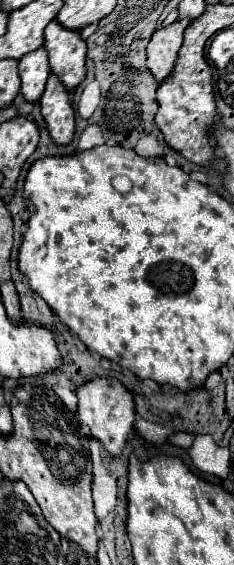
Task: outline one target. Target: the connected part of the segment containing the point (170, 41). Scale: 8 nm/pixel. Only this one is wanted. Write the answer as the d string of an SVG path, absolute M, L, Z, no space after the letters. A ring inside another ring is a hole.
M182 18L172 22L170 26L158 28L152 34L152 40L148 44L148 68L156 76L158 82L162 82L170 70L174 70L178 50L182 46L182 32L186 30L190 18Z

